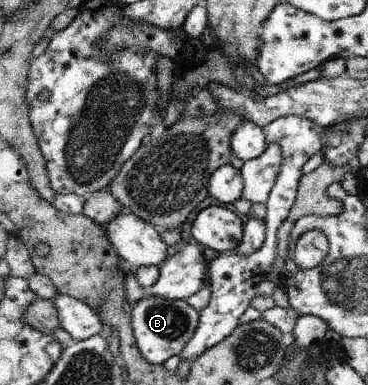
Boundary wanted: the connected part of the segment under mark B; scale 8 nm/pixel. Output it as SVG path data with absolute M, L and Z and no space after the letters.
M143 296L132 307L132 330L141 355L150 364L164 364L170 357L179 356L198 326L200 313L187 300L172 300Z

